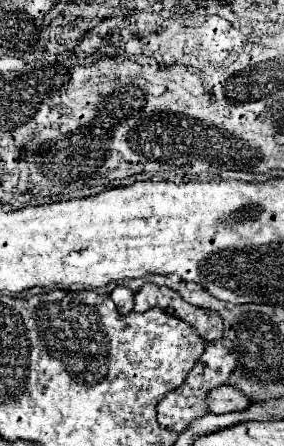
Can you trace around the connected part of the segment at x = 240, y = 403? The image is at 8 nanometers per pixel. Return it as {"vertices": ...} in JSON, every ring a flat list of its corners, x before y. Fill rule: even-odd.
{"vertices":[[220,386,218,390,210,392,210,412,214,412,214,414,244,410,250,404,252,404,252,400,234,386]]}

